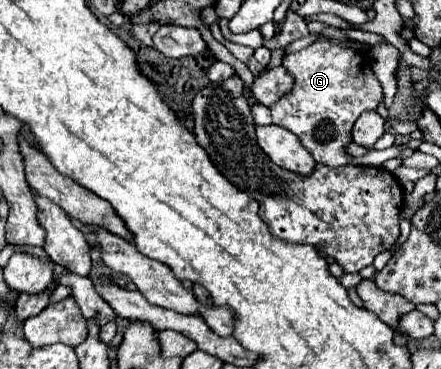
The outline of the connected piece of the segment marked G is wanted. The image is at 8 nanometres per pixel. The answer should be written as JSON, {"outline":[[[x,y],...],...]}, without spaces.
{"outline":[[[314,41],[302,51],[292,53],[292,57],[284,55],[282,65],[292,73],[294,85],[270,105],[272,123],[298,135],[316,163],[328,167],[348,165],[346,147],[352,143],[356,119],[364,109],[376,109],[382,99],[382,87],[368,65],[368,57],[328,41]]]}

